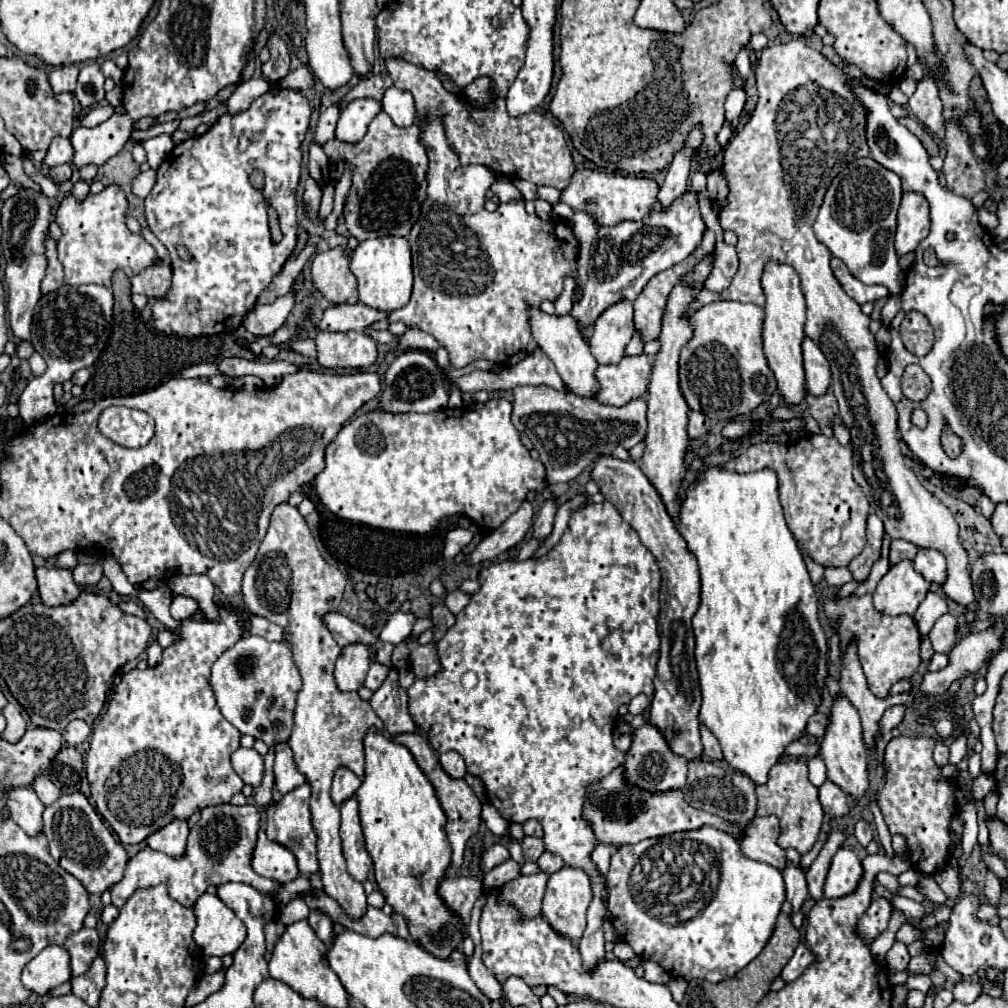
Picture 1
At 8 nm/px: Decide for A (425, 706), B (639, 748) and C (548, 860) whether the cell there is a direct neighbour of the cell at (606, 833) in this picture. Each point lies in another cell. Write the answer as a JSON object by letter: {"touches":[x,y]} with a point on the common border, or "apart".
{"A":{"touches":[585,801]},"B":{"touches":[642,789]},"C":"apart"}

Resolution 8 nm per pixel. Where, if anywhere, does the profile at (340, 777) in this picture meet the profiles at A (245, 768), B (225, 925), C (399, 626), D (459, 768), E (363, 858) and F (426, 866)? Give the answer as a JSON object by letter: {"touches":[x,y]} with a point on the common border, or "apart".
{"A":"apart","B":"apart","C":"apart","D":"apart","E":{"touches":[347,798]},"F":{"touches":[359,786]}}

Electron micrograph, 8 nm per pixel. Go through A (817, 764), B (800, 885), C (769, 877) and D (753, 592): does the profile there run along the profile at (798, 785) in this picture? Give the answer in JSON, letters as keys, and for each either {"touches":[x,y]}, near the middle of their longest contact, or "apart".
{"A":{"touches":[807,775]},"B":{"touches":[795,850]},"C":"apart","D":{"touches":[768,773]}}

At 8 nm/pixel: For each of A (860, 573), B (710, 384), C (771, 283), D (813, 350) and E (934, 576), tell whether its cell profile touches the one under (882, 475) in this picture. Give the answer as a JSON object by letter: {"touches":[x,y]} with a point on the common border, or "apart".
{"A":{"touches":[880,519]},"B":{"touches":[743,302]},"C":{"touches":[799,282]},"D":{"touches":[824,355]},"E":{"touches":[943,556]}}

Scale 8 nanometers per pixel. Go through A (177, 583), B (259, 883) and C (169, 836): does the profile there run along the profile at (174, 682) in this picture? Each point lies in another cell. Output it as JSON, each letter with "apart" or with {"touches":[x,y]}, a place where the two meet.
{"A":{"touches":[217,615]},"B":{"touches":[213,805]},"C":{"touches":[164,826]}}

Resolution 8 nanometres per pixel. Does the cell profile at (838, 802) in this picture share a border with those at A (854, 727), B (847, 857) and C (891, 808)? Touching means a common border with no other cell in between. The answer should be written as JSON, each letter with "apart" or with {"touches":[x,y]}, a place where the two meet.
{"A":{"touches":[839,787]},"B":"apart","C":"apart"}

